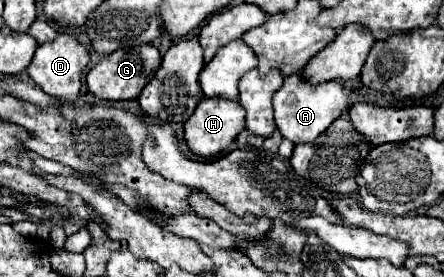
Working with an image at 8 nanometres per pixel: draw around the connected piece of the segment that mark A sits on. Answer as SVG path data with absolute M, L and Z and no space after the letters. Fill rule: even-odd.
M294 73L284 79L284 85L274 95L274 119L282 137L292 143L312 143L320 133L324 133L344 111L348 109L346 89L340 81L318 83L312 89L312 83L302 77L302 73Z

